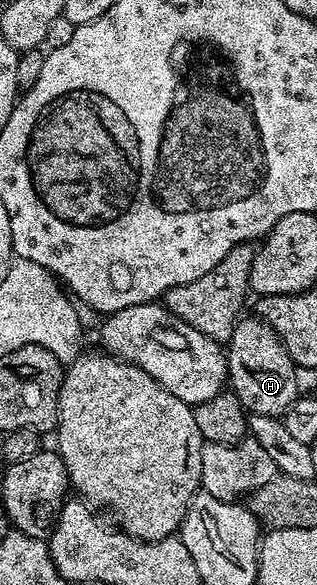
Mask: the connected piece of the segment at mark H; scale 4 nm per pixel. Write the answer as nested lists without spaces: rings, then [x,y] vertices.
[[[240,316],[233,327],[233,335],[225,342],[227,380],[230,392],[237,395],[248,414],[279,417],[300,396],[299,373],[295,360],[285,351],[283,340],[260,317]]]

